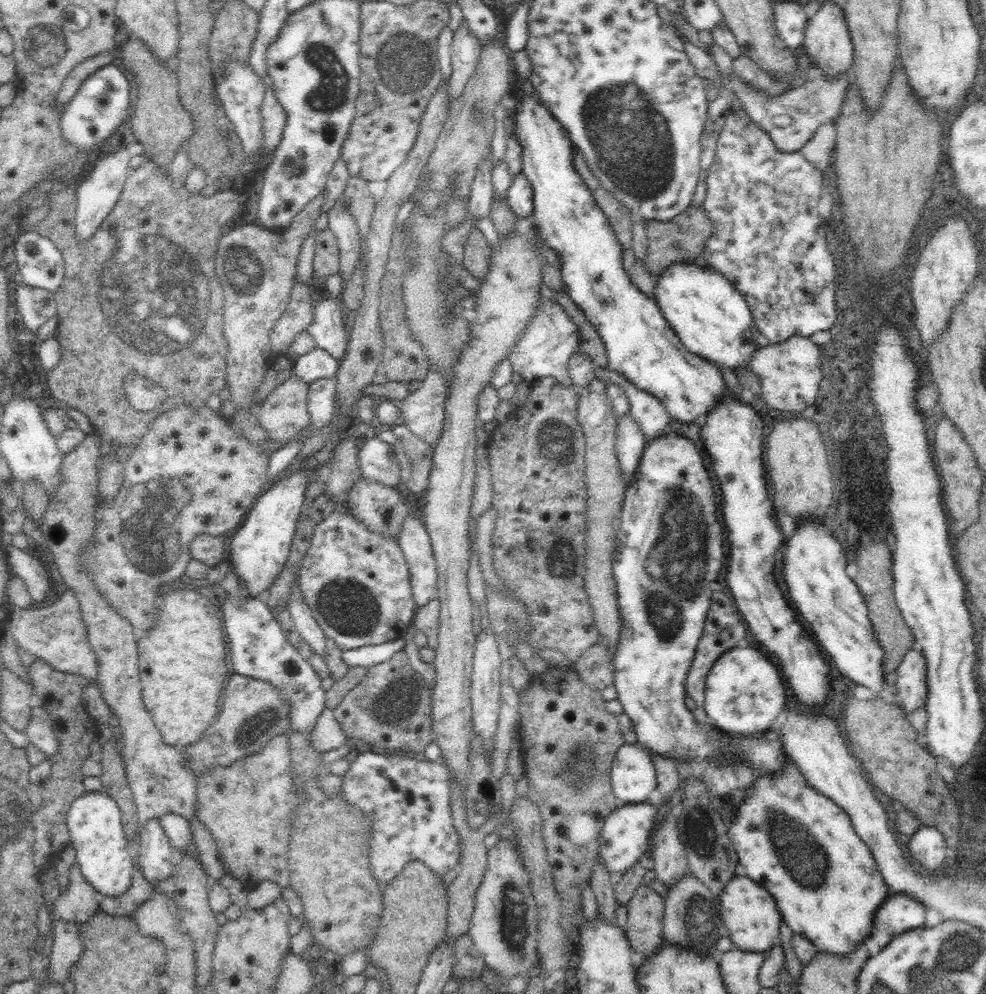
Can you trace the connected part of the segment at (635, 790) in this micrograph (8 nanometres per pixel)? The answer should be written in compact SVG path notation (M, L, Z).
M626 743L616 752L611 767L611 784L614 795L624 805L647 802L657 788L652 754Z

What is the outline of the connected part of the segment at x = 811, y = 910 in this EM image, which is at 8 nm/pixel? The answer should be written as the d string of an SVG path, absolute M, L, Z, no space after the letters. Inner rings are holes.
M790 764L784 772L776 772L776 774L760 774L760 780L756 780L756 784L748 790L745 796L746 800L742 802L742 806L738 808L738 816L734 818L732 826L727 828L731 845L737 852L739 858L740 872L752 878L754 882L766 888L767 892L775 898L778 910L786 924L796 934L804 935L818 951L824 951L835 955L845 955L855 951L855 948L865 939L871 936L873 932L873 920L878 907L890 896L890 890L887 888L881 870L878 868L873 854L870 852L868 845L857 835L850 817L842 808L838 807L833 800L818 792L811 787L804 779L802 772L794 765Z

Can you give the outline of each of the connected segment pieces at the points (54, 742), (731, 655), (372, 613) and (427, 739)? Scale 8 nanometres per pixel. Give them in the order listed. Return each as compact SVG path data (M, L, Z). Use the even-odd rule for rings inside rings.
M42 705L31 708L31 715L24 733L29 742L40 749L47 758L58 754L60 741L52 730L50 715Z
M732 648L724 652L708 671L706 684L706 714L725 733L752 734L766 732L772 720L780 714L786 702L786 688L780 670L768 656L756 648Z
M348 506L335 508L315 526L297 581L302 598L308 603L325 636L332 638L335 646L342 651L403 639L413 624L418 608L412 596L408 564L398 536L383 536L372 532L353 515Z
M400 650L386 662L368 667L362 682L344 696L333 715L347 739L362 740L377 752L423 753L434 741L431 695L429 684L411 667L406 652Z

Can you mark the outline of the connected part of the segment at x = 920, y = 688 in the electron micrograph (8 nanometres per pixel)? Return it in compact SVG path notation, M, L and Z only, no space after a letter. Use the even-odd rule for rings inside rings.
M910 649L897 668L895 682L898 702L905 714L912 714L927 703L927 664L924 655Z

